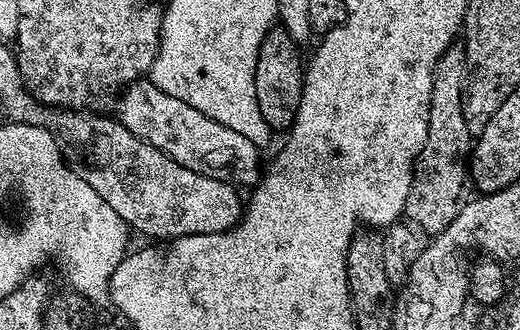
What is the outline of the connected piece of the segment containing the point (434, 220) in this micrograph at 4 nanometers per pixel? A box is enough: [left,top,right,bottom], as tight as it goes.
[405,41,473,236]

